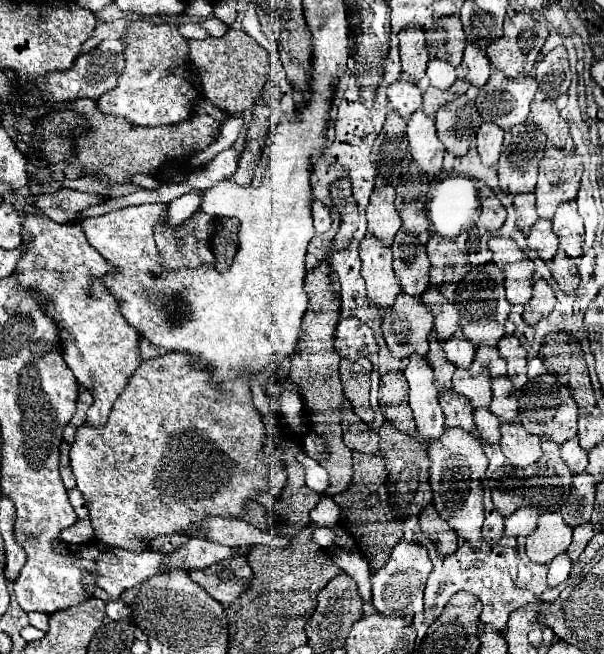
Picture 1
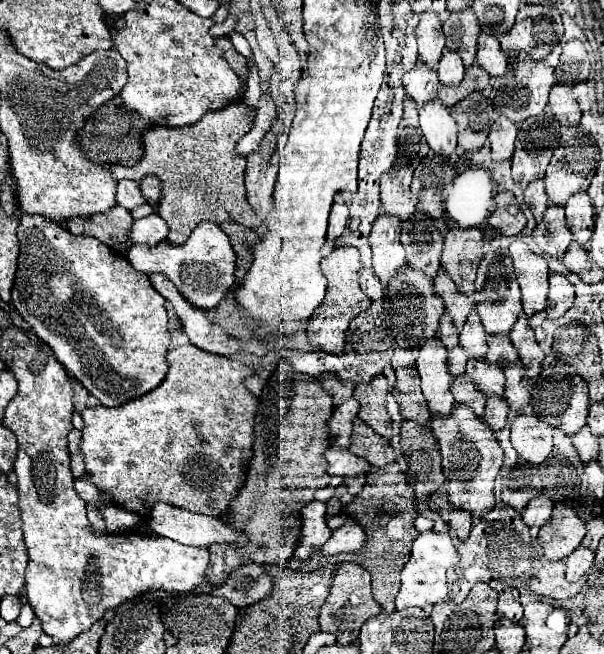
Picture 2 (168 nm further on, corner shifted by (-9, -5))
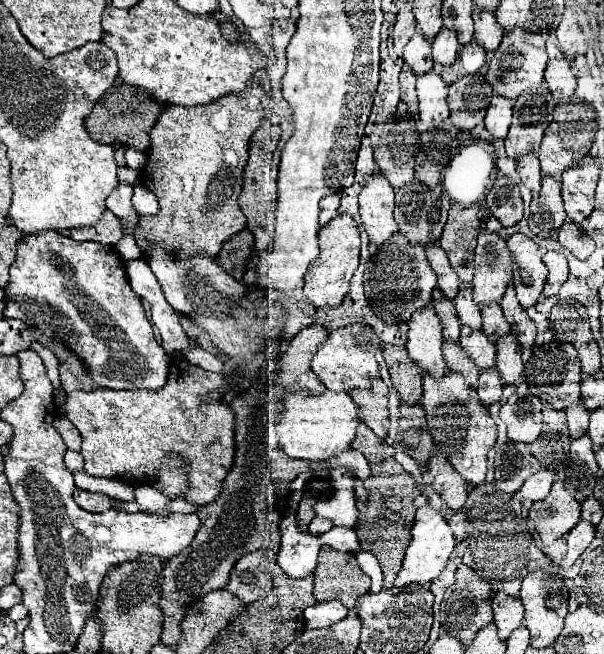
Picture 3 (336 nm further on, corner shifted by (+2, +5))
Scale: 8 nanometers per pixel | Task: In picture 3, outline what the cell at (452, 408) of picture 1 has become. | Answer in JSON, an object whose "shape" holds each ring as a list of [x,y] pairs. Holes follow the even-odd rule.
{"shape":[[[442,344],[442,352],[444,352],[444,362],[446,362],[448,370],[450,372],[460,372],[464,376],[464,380],[470,386],[474,386],[474,376],[478,376],[478,368],[464,354],[460,344]]]}

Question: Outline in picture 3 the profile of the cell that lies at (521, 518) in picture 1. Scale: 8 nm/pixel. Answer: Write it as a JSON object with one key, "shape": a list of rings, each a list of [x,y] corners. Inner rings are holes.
{"shape":[[[540,470],[536,474],[532,474],[524,486],[520,488],[520,496],[530,500],[530,502],[536,502],[536,500],[544,500],[550,492],[550,486],[554,482],[554,472],[548,472],[548,470]]]}

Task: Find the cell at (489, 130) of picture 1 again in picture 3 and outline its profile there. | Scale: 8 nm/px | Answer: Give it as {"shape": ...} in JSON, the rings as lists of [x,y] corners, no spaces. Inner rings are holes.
{"shape":[[[494,96],[488,106],[486,118],[484,118],[486,130],[492,134],[492,138],[502,140],[502,138],[506,138],[510,122],[512,122],[512,100]]]}

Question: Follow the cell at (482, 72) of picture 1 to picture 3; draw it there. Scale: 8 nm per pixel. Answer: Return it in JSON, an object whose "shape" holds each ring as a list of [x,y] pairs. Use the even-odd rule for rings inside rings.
{"shape":[[[474,8],[474,42],[486,48],[488,54],[492,54],[502,40],[502,28],[498,26],[494,12],[484,12],[480,8]]]}

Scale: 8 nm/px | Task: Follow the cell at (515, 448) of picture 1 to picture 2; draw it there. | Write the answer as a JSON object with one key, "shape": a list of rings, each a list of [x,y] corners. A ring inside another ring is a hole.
{"shape":[[[519,414],[511,424],[511,444],[523,460],[541,464],[551,454],[553,428],[533,414]]]}

